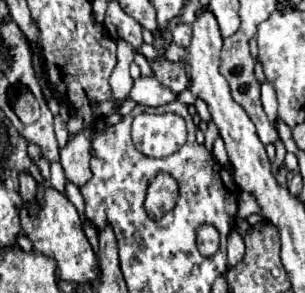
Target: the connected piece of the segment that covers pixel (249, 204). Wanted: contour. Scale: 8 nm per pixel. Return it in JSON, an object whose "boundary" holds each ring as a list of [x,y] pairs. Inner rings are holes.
{"boundary":[[[240,193],[240,199],[238,199],[238,217],[250,217],[254,213],[260,213],[260,207],[256,203],[256,199],[250,195],[250,193]]]}

